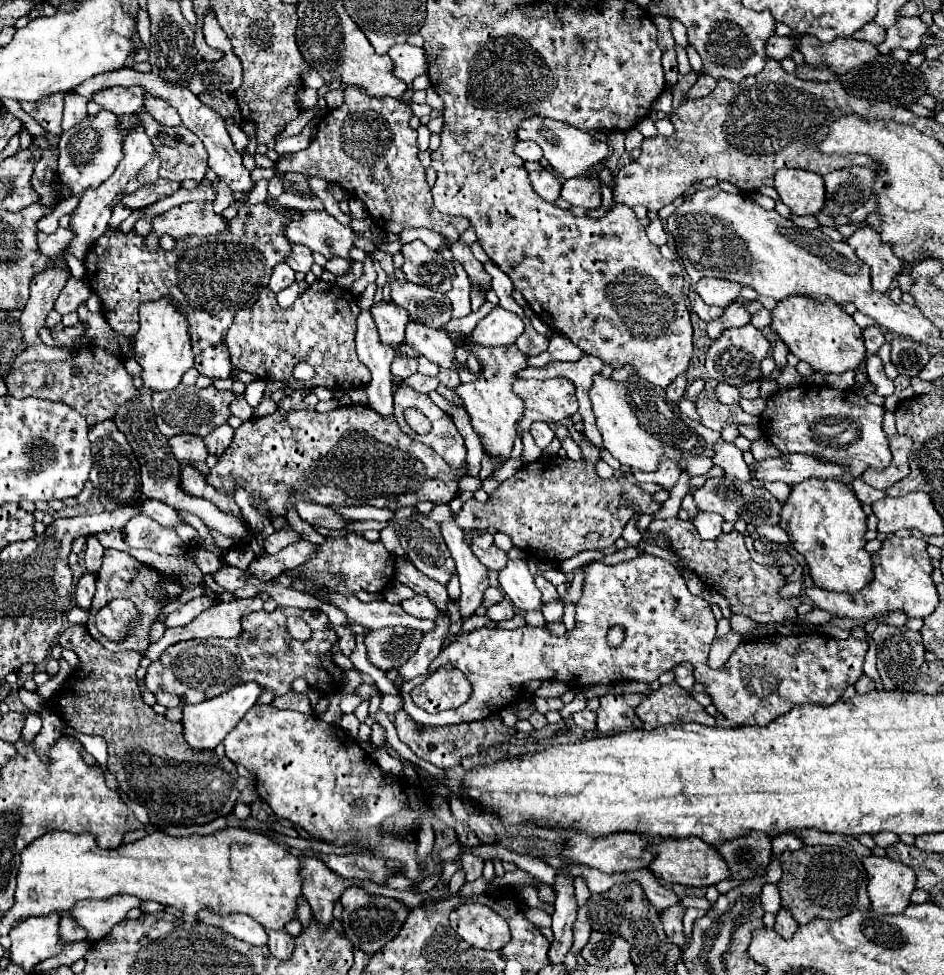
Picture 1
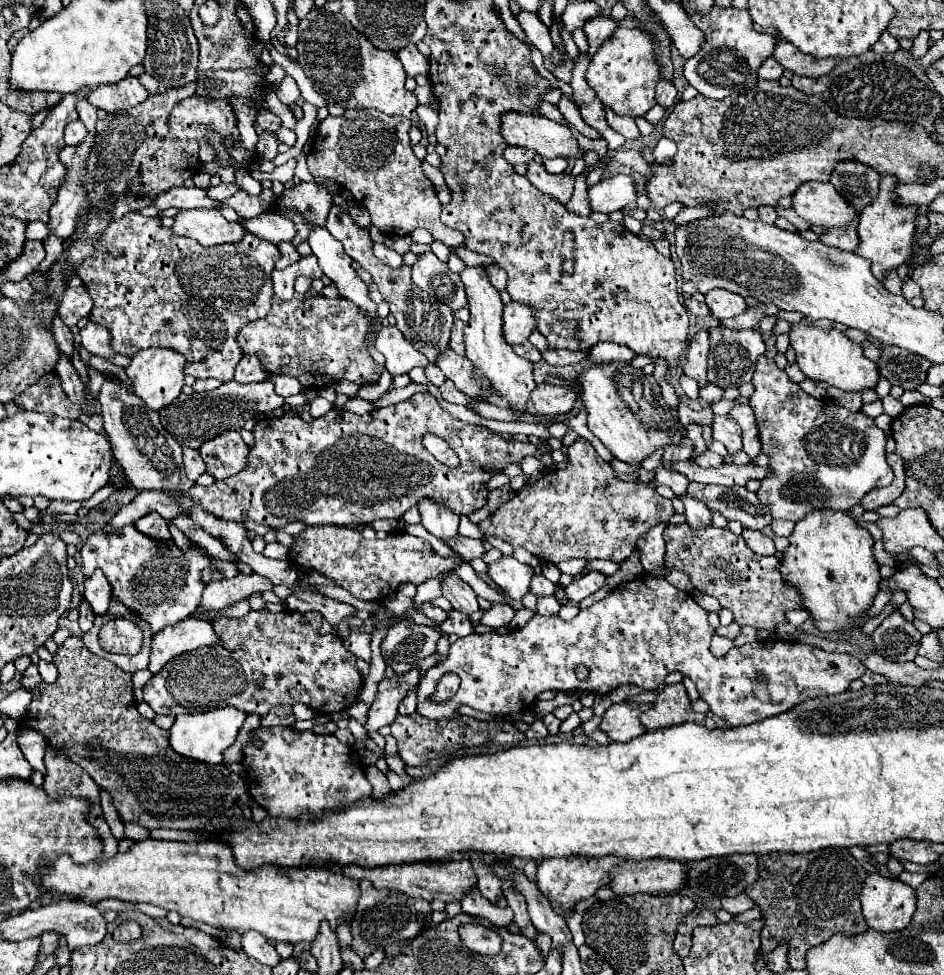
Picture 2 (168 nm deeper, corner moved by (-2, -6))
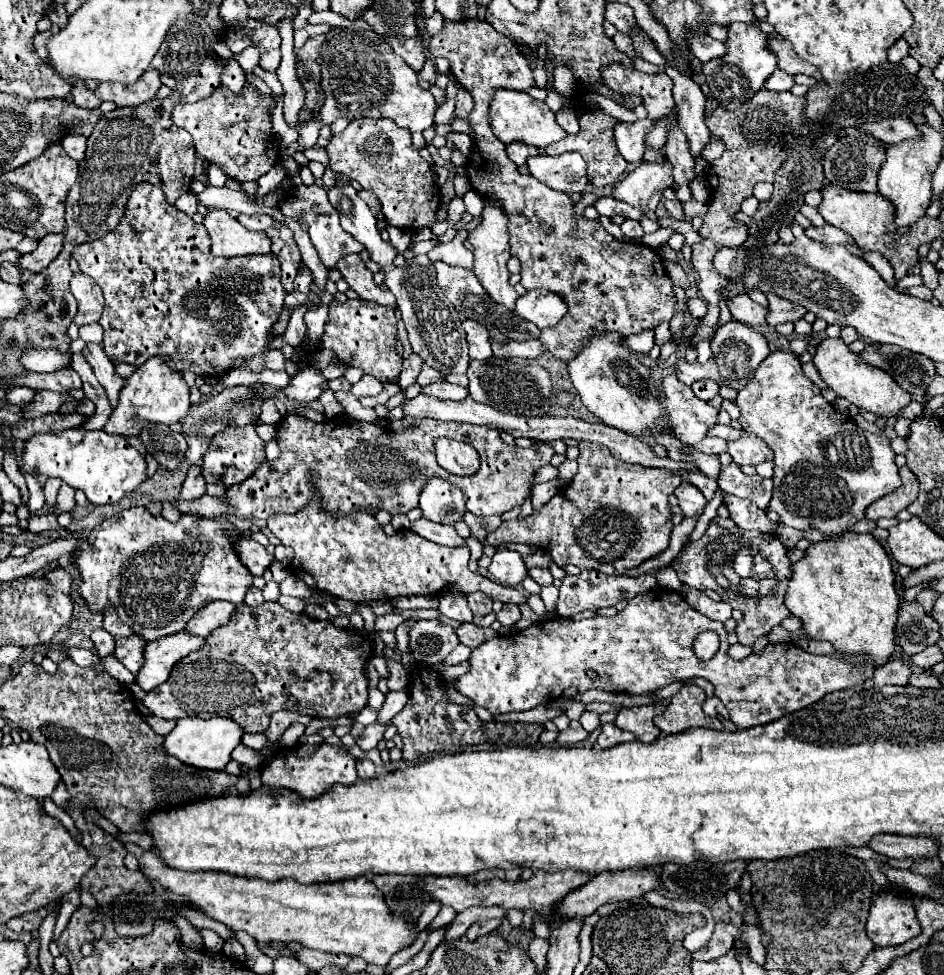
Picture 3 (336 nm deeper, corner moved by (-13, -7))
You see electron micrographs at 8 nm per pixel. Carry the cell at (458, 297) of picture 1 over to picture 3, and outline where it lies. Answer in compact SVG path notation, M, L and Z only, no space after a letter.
M466 319L462 322L462 327L468 334L468 344L470 344L470 358L474 360L488 360L492 356L490 340L488 340L488 330L480 326L476 320Z

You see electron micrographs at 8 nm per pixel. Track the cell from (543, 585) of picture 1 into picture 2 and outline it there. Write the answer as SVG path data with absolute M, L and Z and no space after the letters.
M537 573L531 581L531 593L537 597L547 597L547 595L555 595L557 585L553 585L551 581L547 581L541 573Z

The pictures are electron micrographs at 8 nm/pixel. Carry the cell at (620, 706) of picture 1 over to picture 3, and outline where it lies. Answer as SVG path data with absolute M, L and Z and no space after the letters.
M642 706L642 708L622 708L614 720L614 724L620 730L628 730L636 734L640 742L654 742L660 736L660 730L652 722L654 718L654 706Z

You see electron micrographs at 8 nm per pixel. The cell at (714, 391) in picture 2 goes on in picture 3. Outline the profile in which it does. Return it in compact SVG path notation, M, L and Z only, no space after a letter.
M698 380L692 384L692 392L700 398L700 400L712 400L714 396L718 396L718 384L714 380Z

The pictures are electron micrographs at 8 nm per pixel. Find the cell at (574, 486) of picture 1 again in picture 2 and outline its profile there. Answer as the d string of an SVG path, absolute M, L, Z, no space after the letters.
M577 439L567 448L569 465L545 473L537 483L523 485L511 501L499 505L491 517L479 523L483 535L495 535L513 547L525 547L547 563L571 557L623 561L637 539L675 513L669 499L655 493L651 483L627 483L615 477L587 439Z

